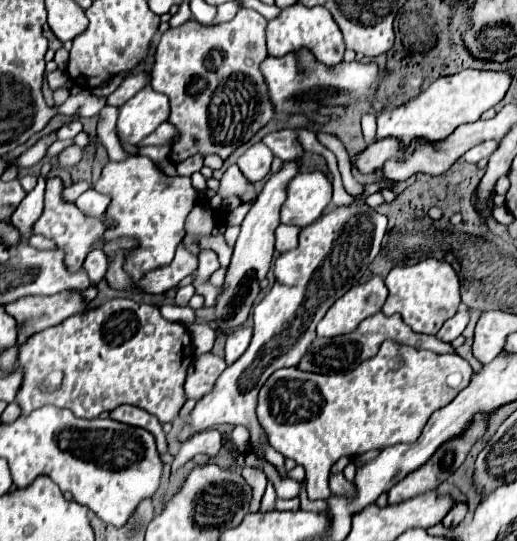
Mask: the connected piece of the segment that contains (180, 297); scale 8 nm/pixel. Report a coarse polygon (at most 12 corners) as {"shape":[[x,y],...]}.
{"shape":[[193,285],[180,288],[175,297],[178,306],[187,306],[196,294]]}

